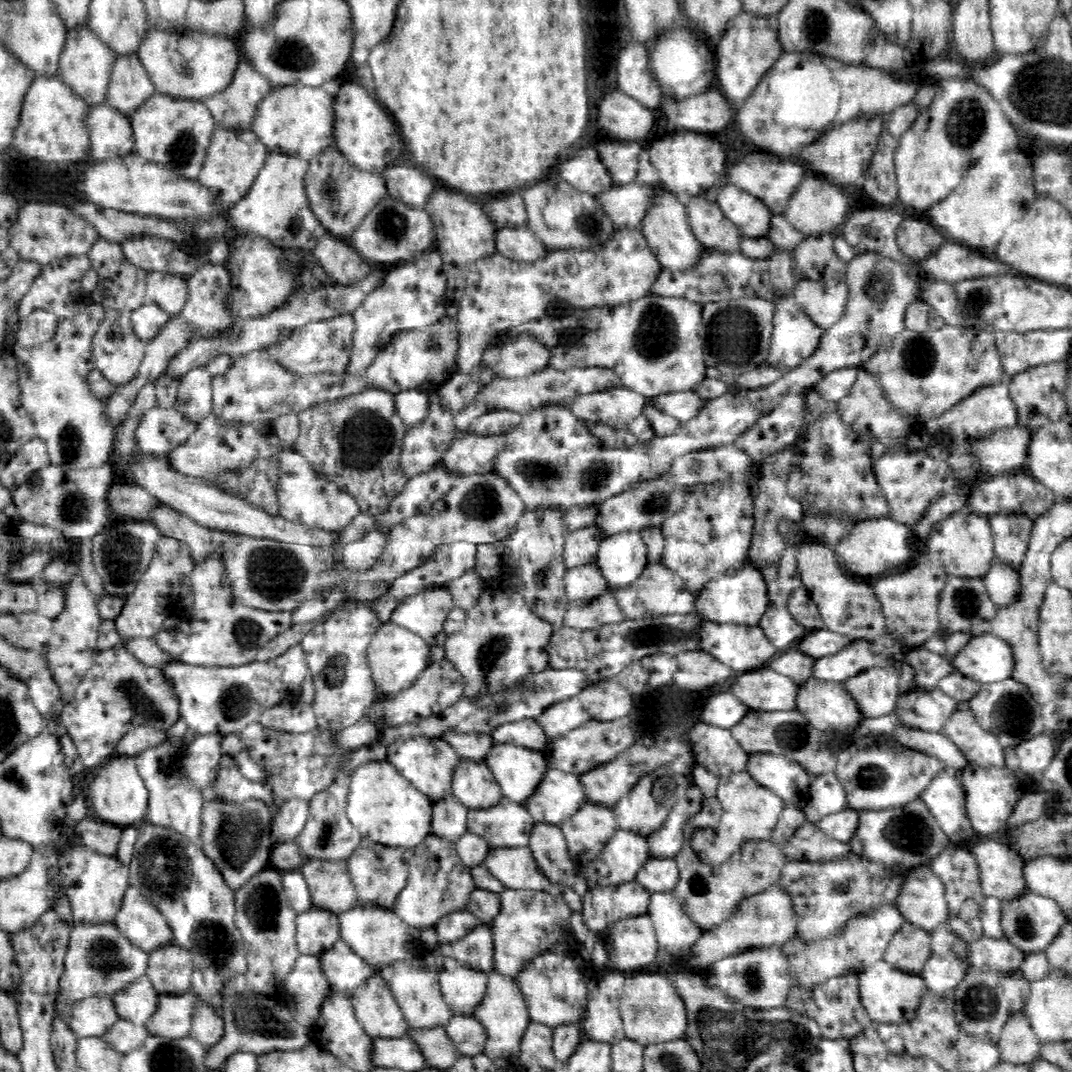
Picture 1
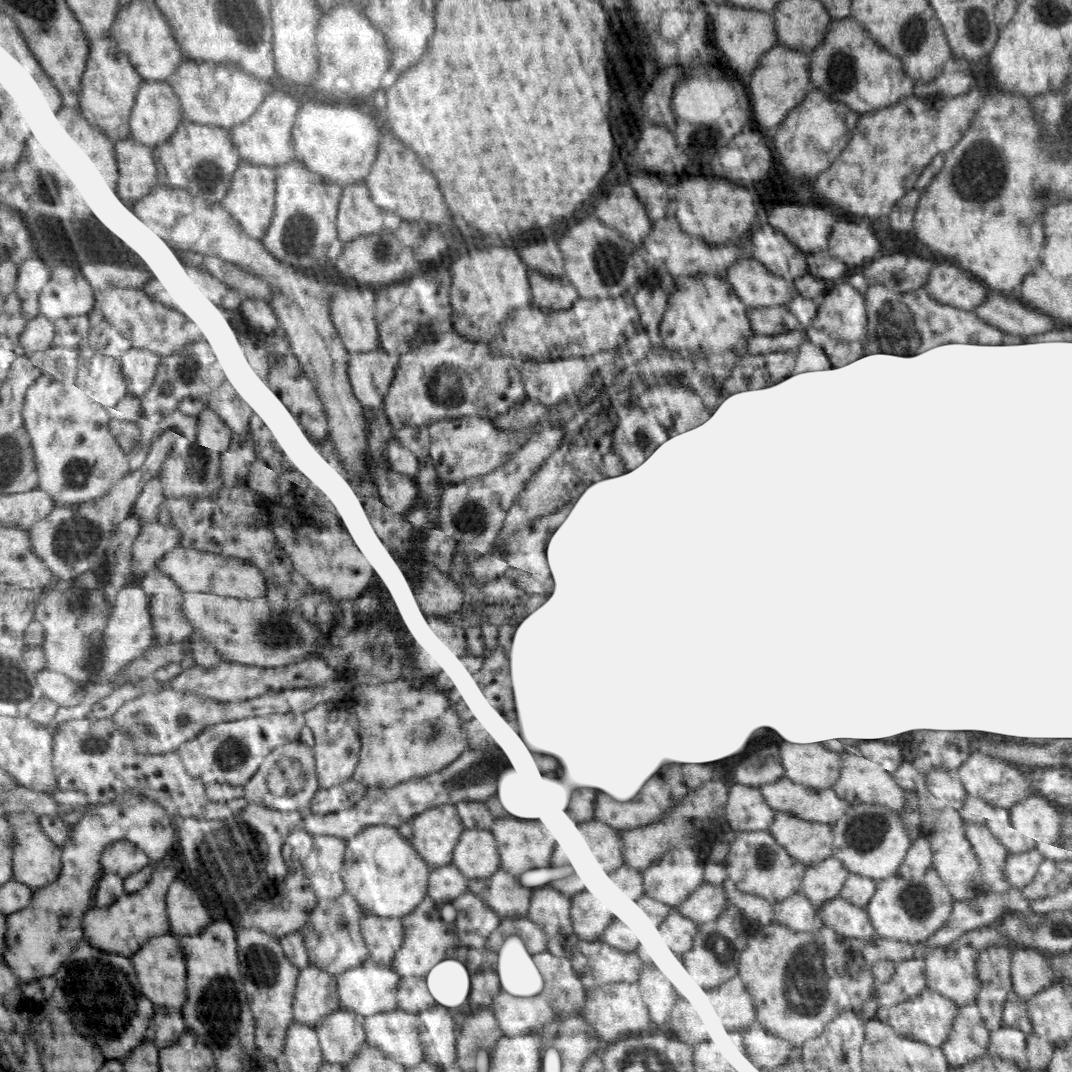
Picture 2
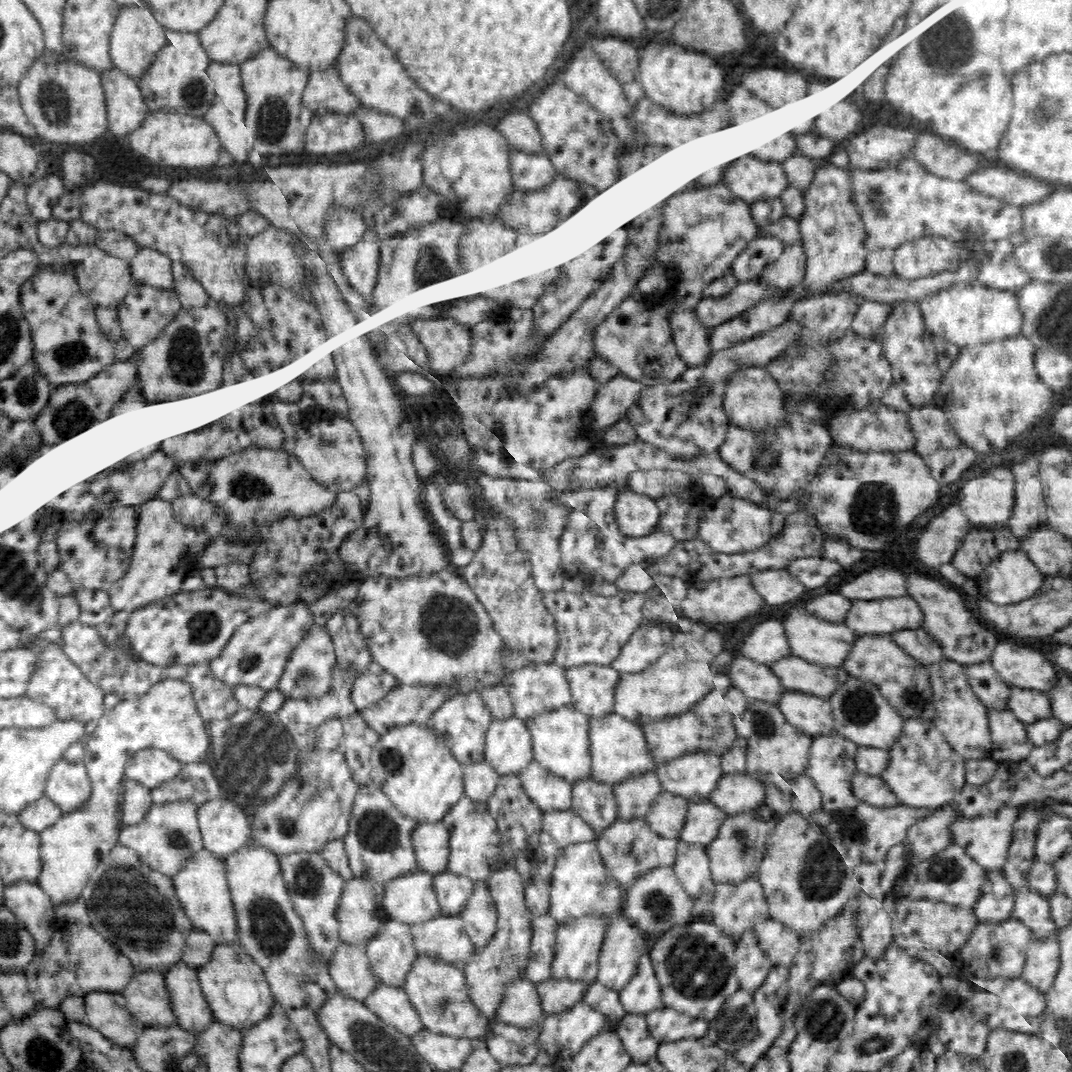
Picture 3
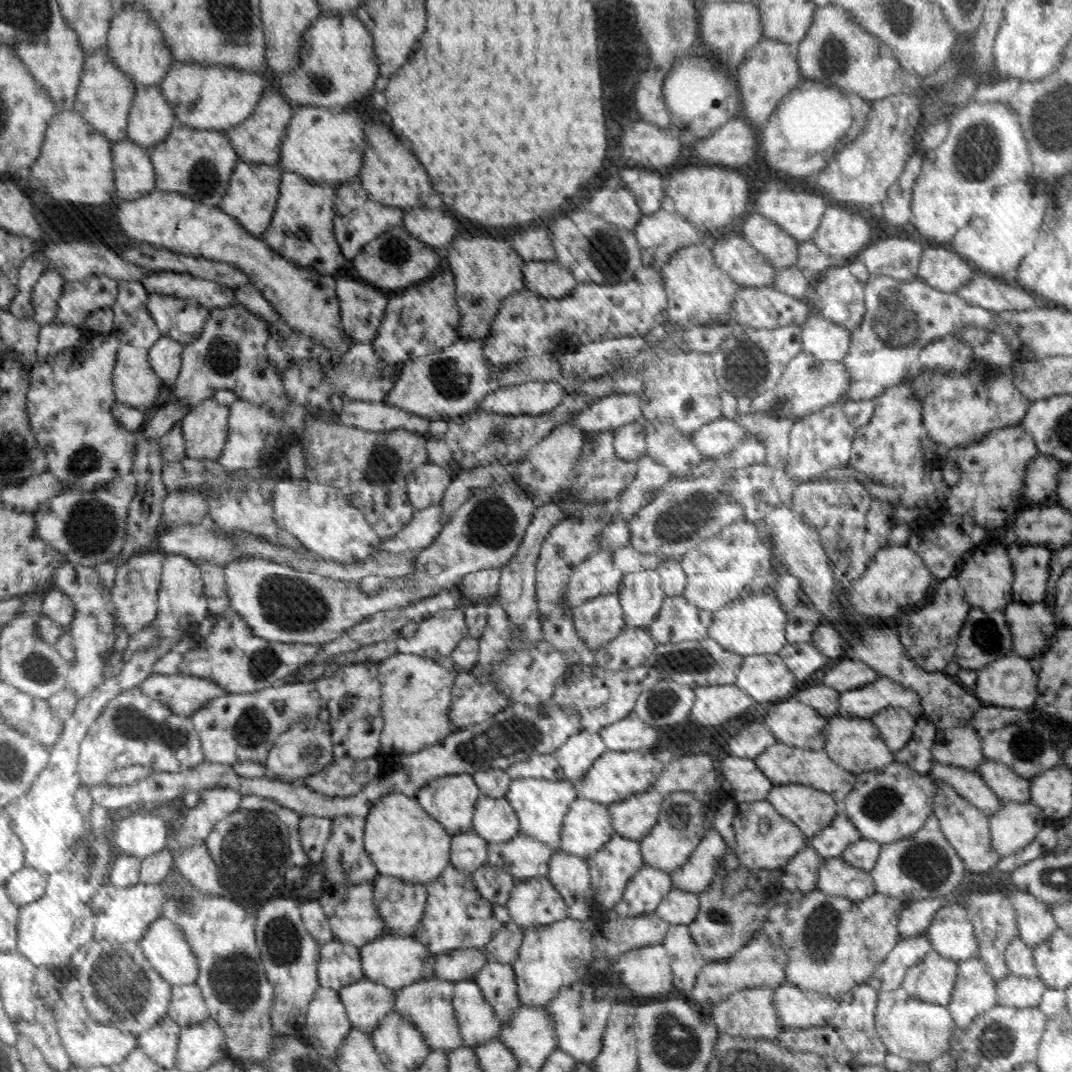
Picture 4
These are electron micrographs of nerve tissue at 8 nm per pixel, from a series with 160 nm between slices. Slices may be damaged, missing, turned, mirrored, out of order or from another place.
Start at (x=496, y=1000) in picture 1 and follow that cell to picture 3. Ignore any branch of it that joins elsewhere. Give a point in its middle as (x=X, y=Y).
(x=579, y=945)

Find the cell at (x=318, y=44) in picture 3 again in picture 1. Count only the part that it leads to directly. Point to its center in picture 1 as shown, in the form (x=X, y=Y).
(x=298, y=121)

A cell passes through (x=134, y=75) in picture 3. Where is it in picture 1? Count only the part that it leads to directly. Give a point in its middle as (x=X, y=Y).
(x=130, y=87)

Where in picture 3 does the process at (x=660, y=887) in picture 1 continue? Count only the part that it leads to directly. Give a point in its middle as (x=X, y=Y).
(x=704, y=820)

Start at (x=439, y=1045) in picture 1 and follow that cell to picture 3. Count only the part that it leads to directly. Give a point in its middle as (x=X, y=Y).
(x=520, y=1007)

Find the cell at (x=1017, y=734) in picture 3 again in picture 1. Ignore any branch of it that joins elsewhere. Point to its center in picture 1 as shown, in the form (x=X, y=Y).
(x=933, y=743)

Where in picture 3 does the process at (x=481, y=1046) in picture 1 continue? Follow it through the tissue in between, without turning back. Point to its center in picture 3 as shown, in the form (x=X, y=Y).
(x=555, y=997)

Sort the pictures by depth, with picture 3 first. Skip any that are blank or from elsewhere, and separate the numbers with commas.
3, 2, 4, 1

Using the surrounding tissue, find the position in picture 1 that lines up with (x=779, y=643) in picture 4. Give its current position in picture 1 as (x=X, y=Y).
(x=767, y=610)

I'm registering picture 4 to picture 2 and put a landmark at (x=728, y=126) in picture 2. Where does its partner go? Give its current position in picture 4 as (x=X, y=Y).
(x=727, y=113)

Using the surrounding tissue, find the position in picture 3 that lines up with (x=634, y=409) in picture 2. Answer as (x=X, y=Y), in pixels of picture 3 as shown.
(x=624, y=305)

